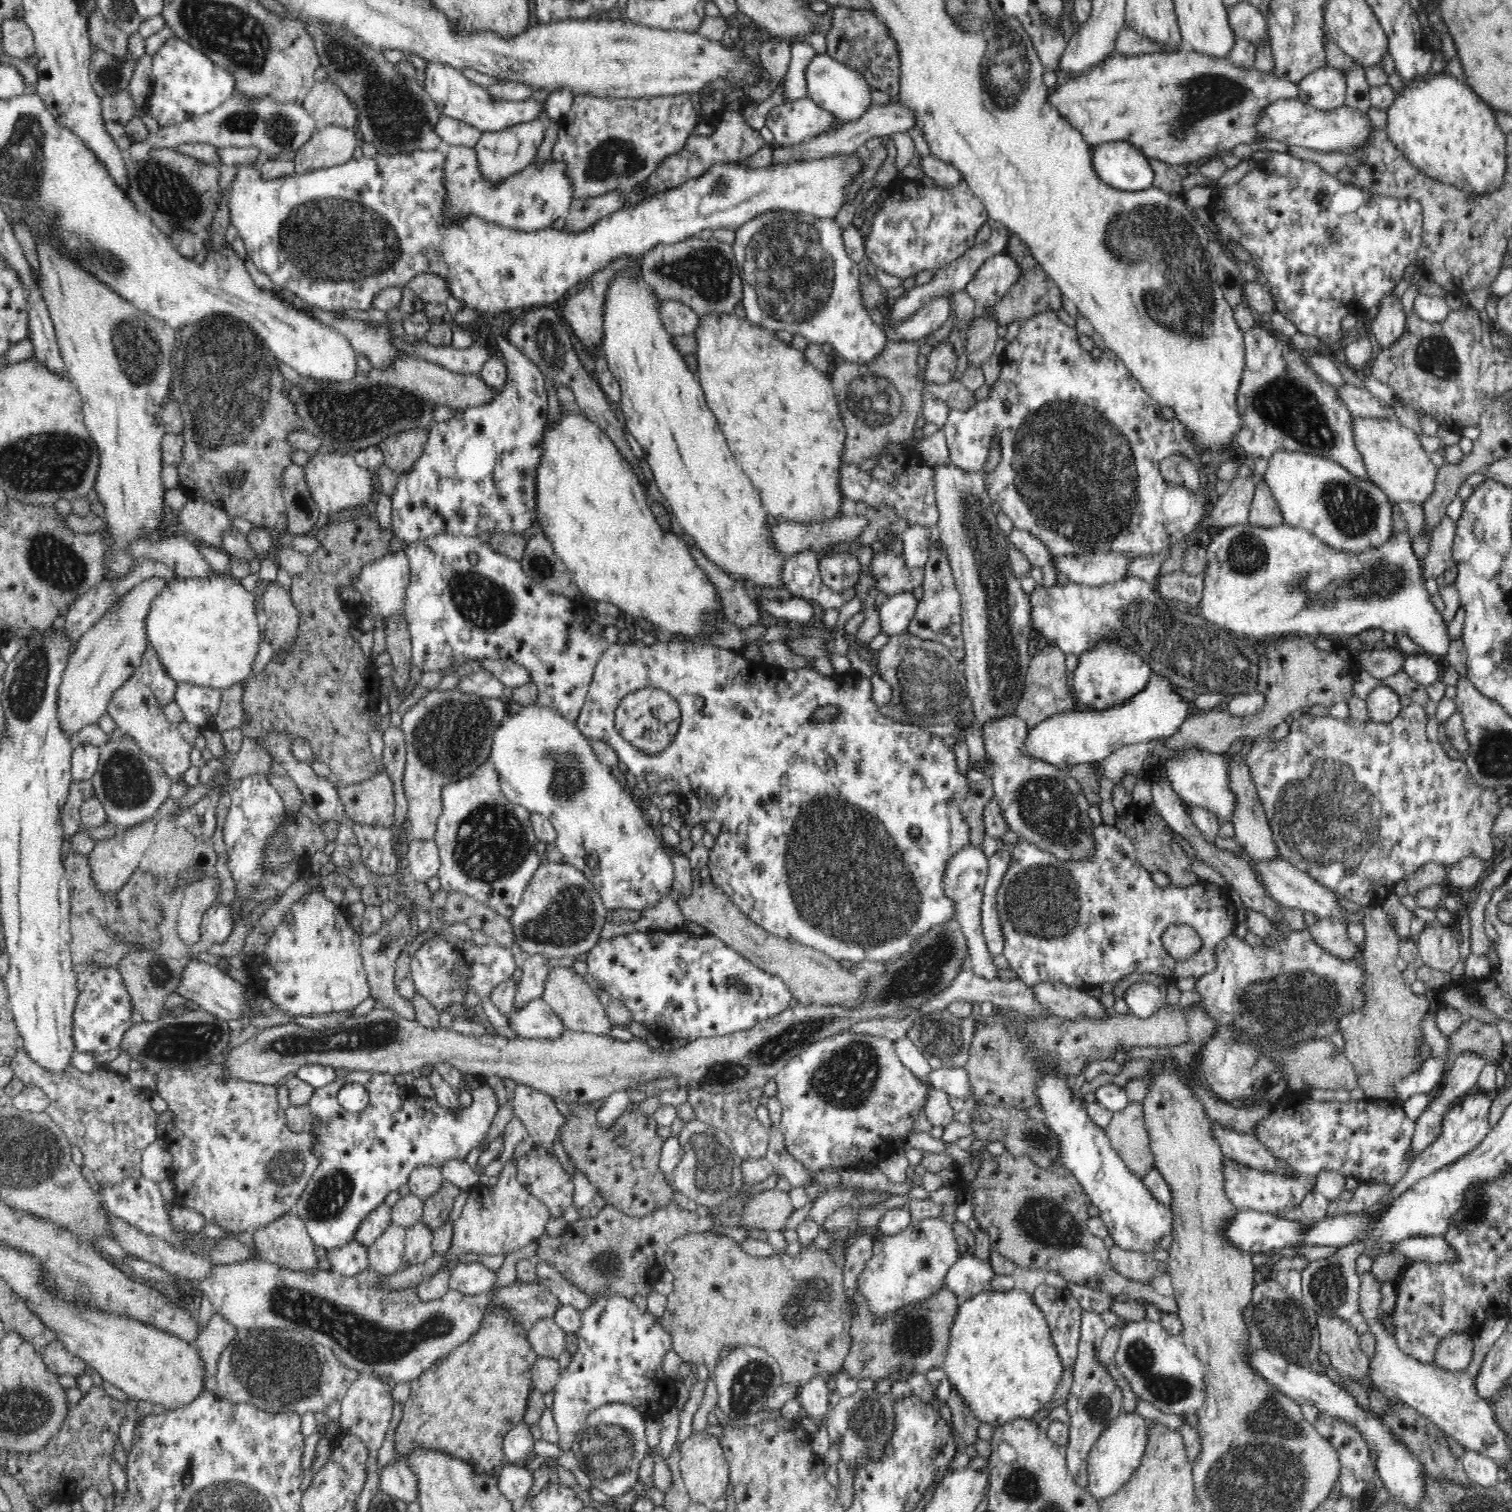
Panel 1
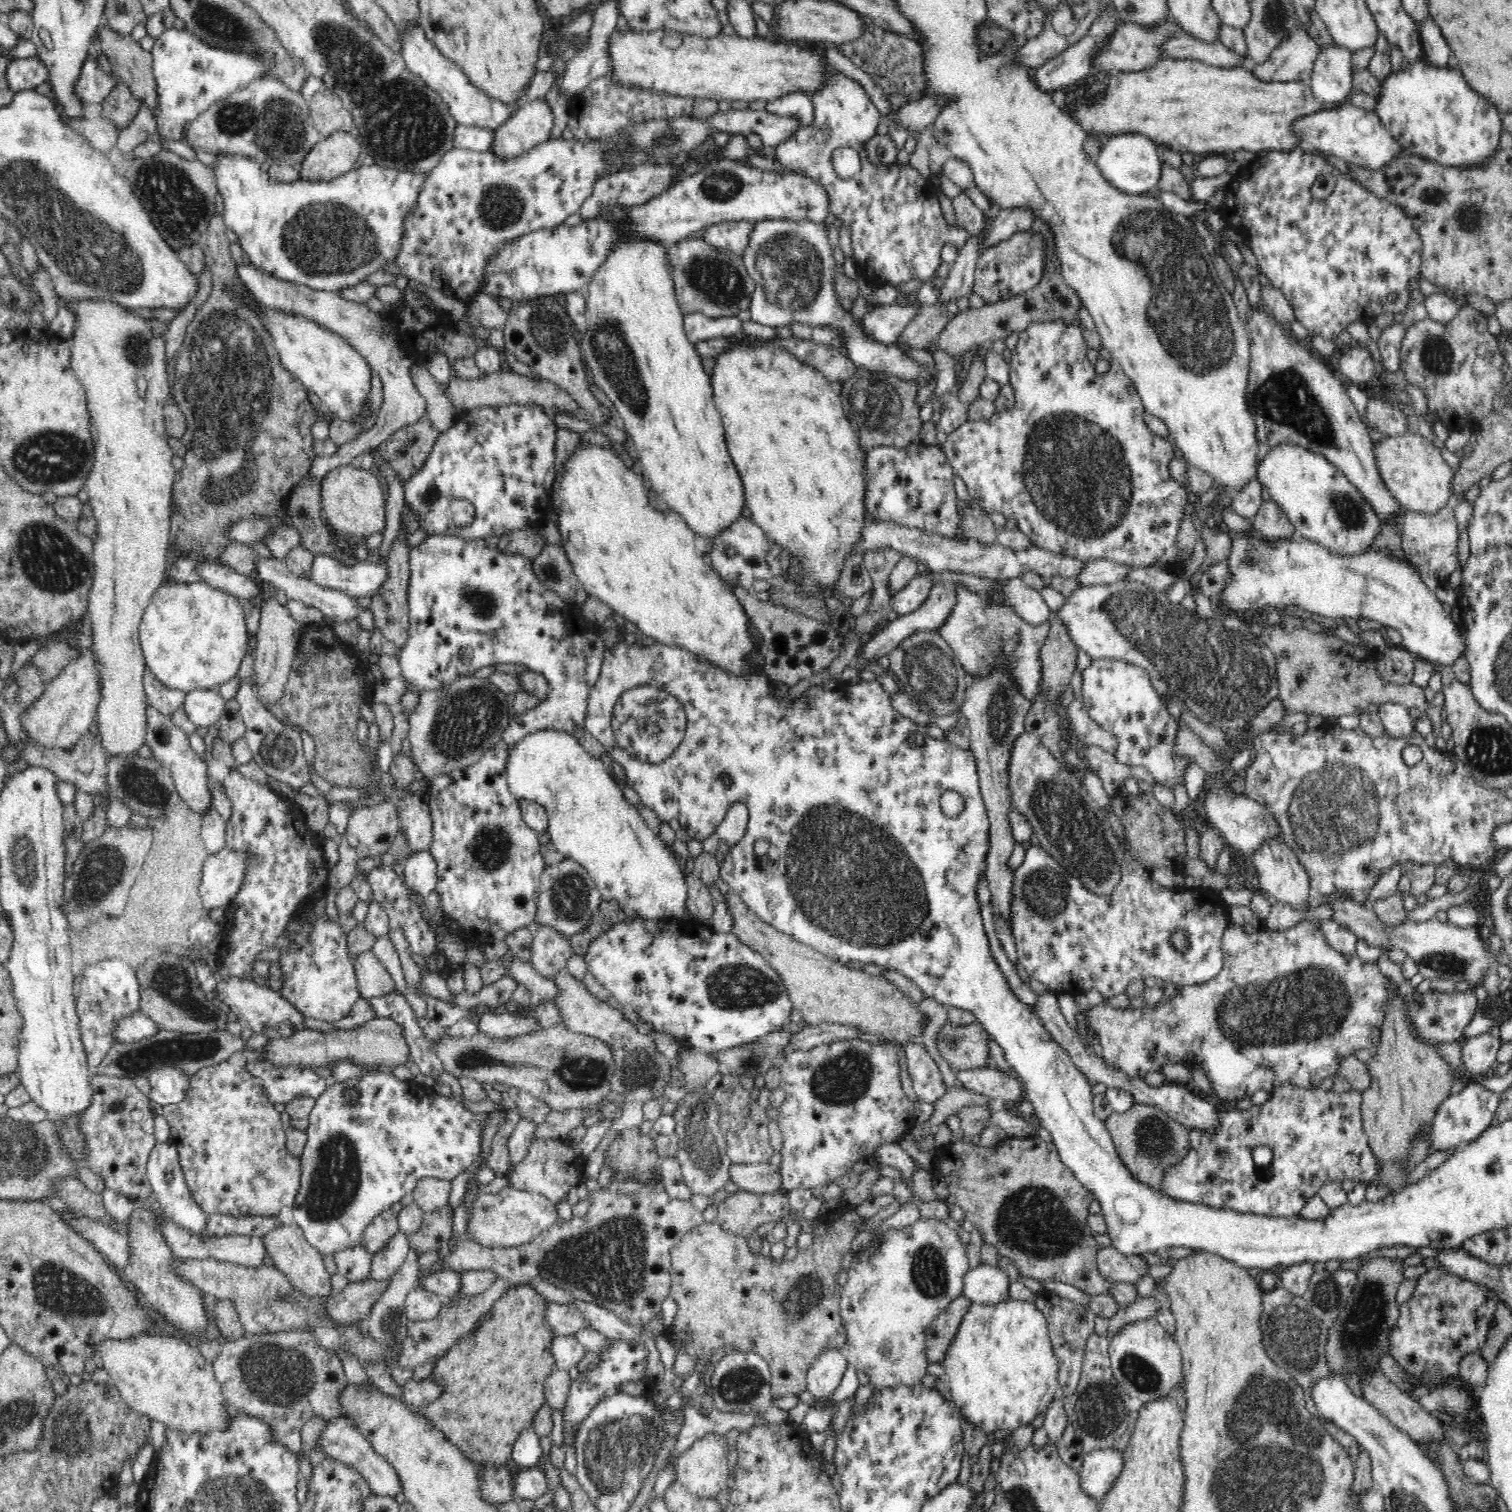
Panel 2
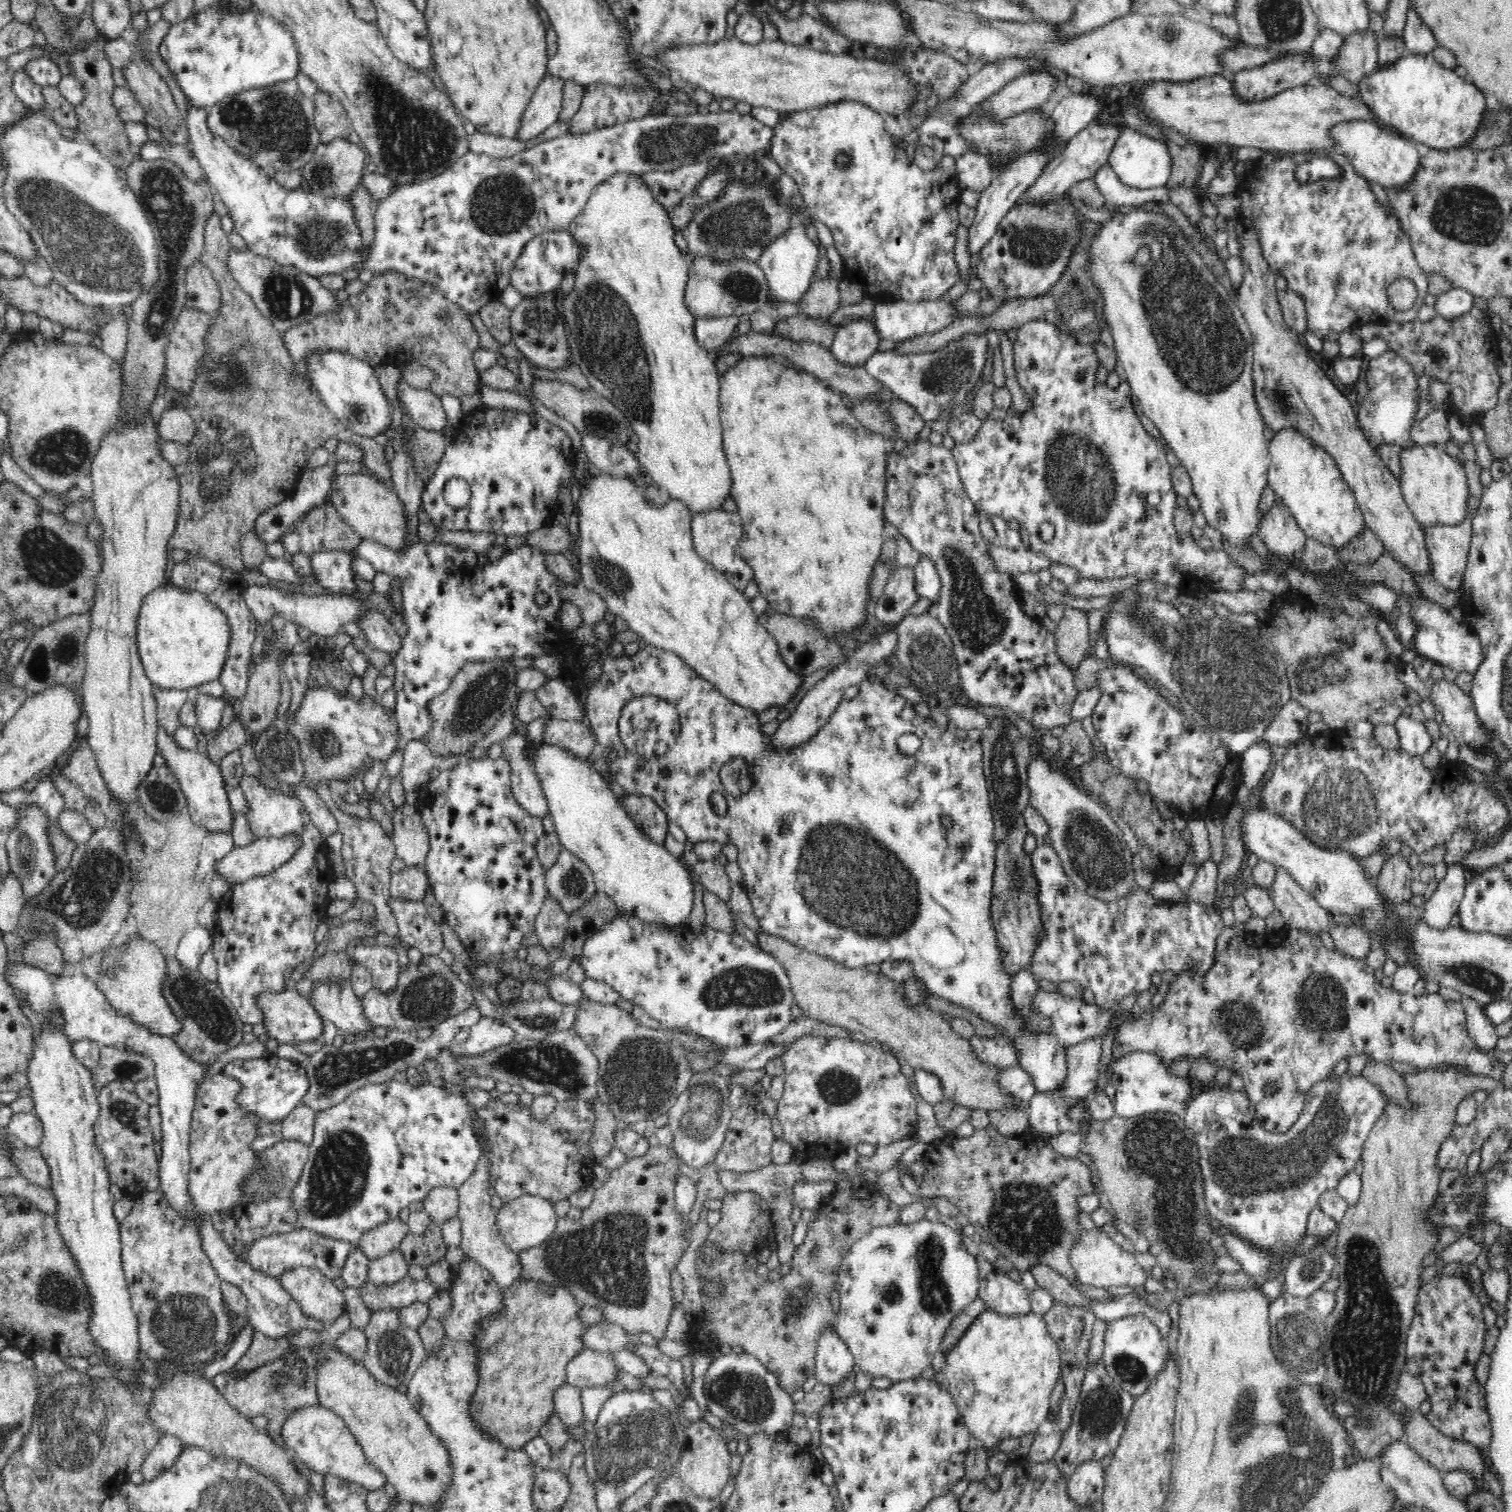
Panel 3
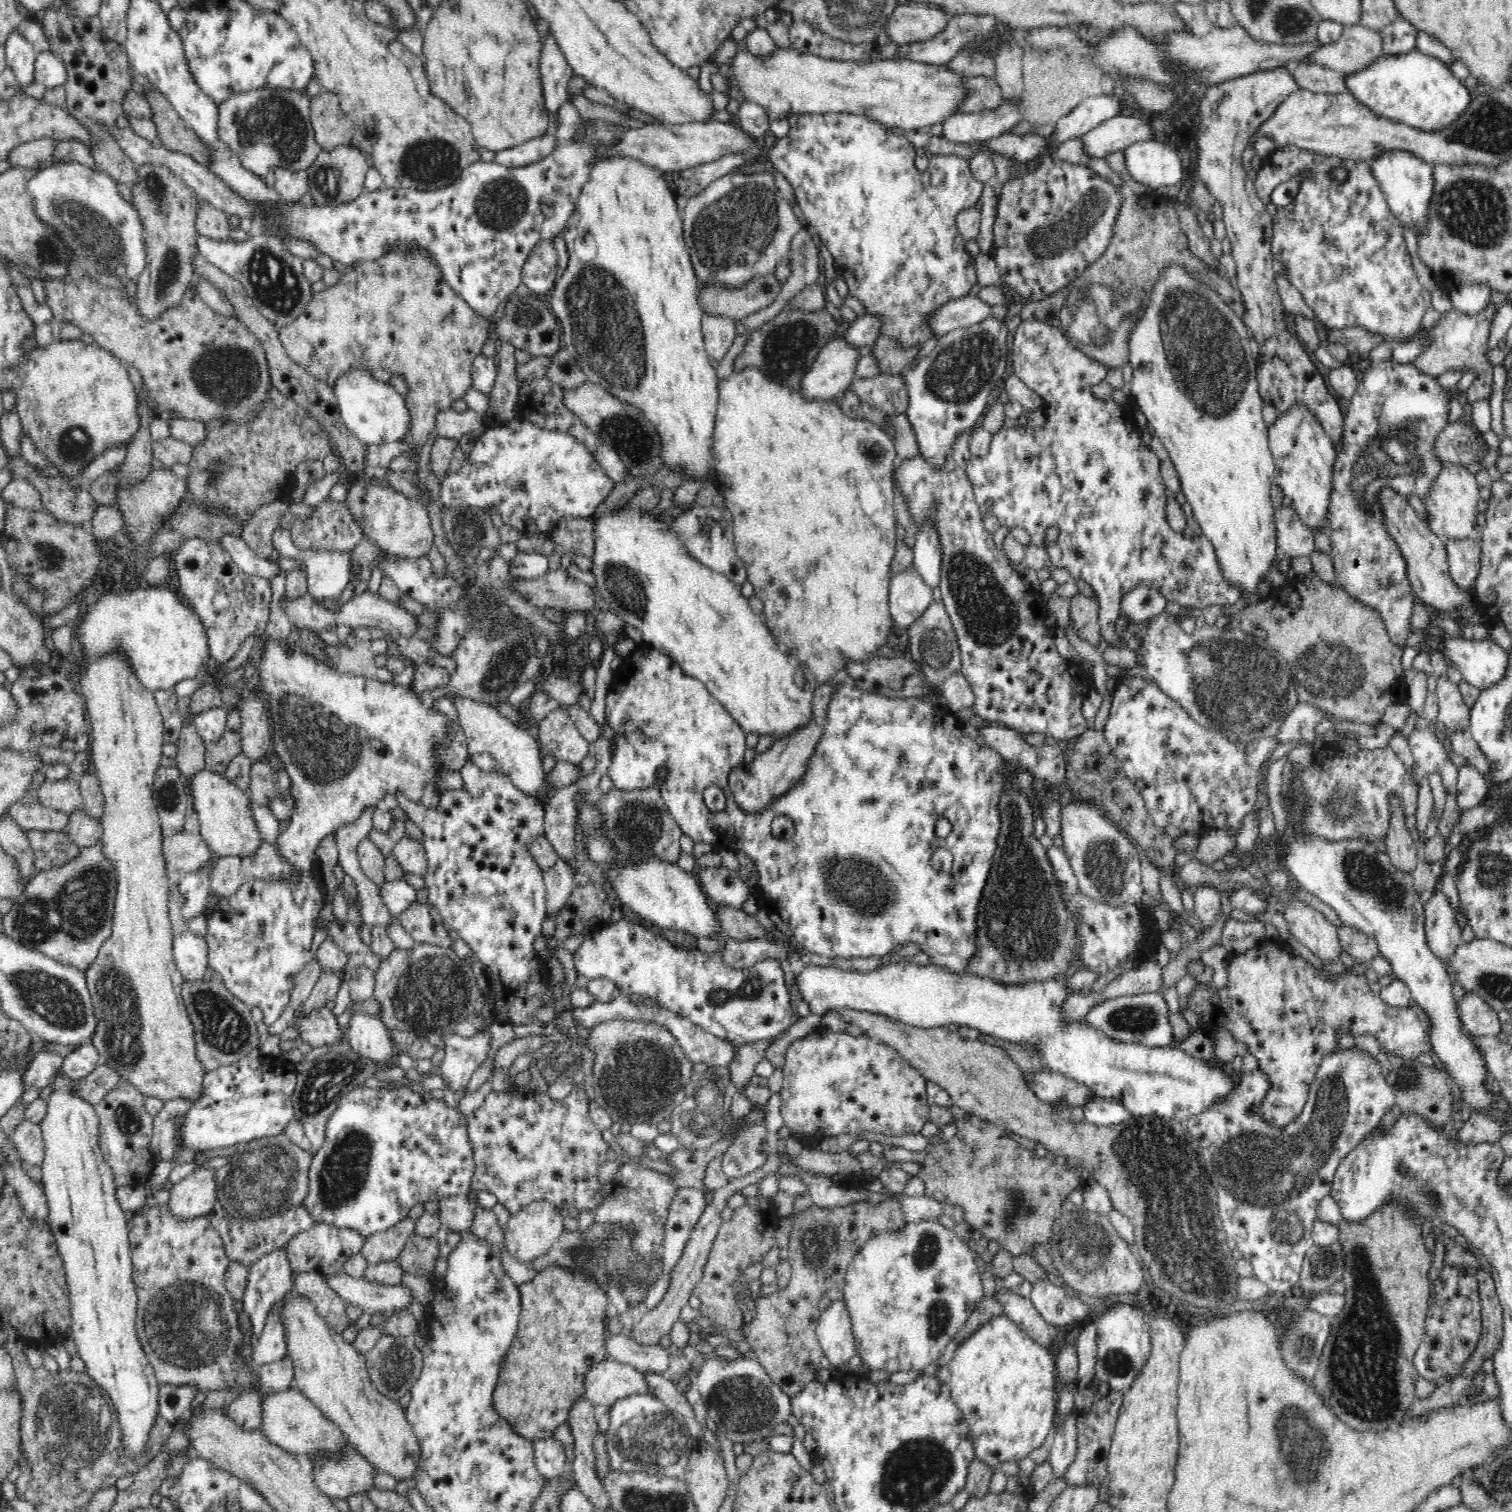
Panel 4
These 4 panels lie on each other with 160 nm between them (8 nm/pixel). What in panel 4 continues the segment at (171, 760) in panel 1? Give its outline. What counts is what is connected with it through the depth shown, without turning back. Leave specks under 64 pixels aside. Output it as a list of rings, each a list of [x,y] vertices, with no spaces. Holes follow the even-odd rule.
[[[200,769],[189,776],[195,821],[198,832],[208,843],[212,852],[219,857],[252,856],[260,844],[262,833],[258,830],[254,813],[251,810],[251,798],[246,791],[228,781],[224,775],[212,772],[211,769]]]

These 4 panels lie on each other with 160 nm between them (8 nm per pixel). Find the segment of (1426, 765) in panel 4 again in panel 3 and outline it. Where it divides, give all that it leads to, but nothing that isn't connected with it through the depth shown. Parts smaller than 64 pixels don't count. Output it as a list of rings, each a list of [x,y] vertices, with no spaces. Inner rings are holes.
[[[1401,714],[1393,726],[1397,729],[1400,747],[1406,748],[1408,752],[1412,753],[1412,756],[1422,756],[1433,744],[1428,730],[1418,720],[1412,720]]]

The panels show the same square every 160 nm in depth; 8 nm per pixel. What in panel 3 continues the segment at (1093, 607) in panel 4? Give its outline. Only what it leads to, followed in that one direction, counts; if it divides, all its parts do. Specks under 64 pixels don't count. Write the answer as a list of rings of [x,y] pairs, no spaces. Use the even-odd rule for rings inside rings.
[[[1065,607],[1064,615],[1057,624],[1053,642],[1056,643],[1061,663],[1075,673],[1088,649],[1088,617],[1080,609]]]

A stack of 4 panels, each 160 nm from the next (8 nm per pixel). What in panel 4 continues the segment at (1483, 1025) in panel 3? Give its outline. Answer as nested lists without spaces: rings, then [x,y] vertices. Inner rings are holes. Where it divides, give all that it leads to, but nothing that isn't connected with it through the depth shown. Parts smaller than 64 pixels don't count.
[[[1468,994],[1459,1004],[1460,1020],[1466,1032],[1476,1037],[1496,1037],[1501,1033],[1502,1022],[1494,1010],[1480,995]]]

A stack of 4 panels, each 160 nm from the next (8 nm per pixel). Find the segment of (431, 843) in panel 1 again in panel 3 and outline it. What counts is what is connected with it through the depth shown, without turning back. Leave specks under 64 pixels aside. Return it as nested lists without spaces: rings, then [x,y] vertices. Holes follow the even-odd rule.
[[[424,864],[407,865],[398,873],[391,873],[390,897],[399,900],[422,901],[430,888]]]

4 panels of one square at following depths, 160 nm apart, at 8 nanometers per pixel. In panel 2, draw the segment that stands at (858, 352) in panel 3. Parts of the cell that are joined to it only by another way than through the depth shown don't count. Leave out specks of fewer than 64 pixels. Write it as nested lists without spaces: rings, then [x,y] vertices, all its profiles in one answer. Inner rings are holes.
[[[904,297],[865,314],[863,328],[866,329],[866,333],[875,337],[875,340],[888,345],[895,344],[901,332],[916,318],[920,308],[922,306],[917,299]]]

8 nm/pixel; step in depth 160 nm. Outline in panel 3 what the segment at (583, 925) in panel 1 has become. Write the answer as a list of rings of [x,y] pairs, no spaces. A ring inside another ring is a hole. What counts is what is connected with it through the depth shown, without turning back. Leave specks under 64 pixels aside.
[[[564,848],[556,862],[545,870],[544,884],[548,898],[552,898],[568,916],[597,891],[592,871],[582,859]]]

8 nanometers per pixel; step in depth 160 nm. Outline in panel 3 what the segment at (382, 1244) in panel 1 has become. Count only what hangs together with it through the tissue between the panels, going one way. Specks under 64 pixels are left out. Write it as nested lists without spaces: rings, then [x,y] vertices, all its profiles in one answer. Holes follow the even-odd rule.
[[[398,1248],[374,1260],[369,1259],[367,1281],[375,1286],[388,1286],[407,1277],[409,1264]]]

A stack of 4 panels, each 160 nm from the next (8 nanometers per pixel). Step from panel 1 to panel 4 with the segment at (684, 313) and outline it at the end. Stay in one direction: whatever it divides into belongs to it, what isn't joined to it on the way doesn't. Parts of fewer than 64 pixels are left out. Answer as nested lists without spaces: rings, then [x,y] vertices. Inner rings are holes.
[[[705,314],[701,321],[701,329],[706,352],[709,358],[719,363],[728,348],[732,346],[737,336],[735,321],[732,318],[720,315]]]

